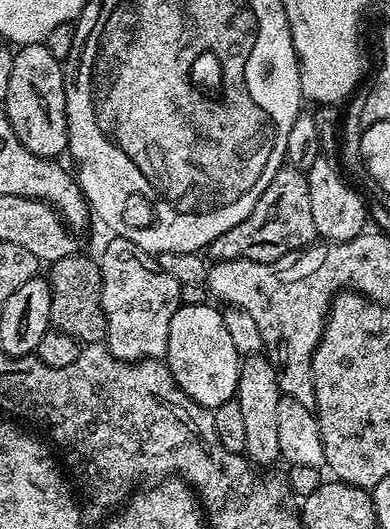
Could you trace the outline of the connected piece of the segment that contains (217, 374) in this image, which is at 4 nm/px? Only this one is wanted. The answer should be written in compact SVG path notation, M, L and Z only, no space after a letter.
M183 303L178 306L176 315L172 315L165 363L174 376L174 382L205 409L212 411L220 403L235 400L240 354L231 343L228 327L224 327L224 319L217 308L214 310L210 305Z

